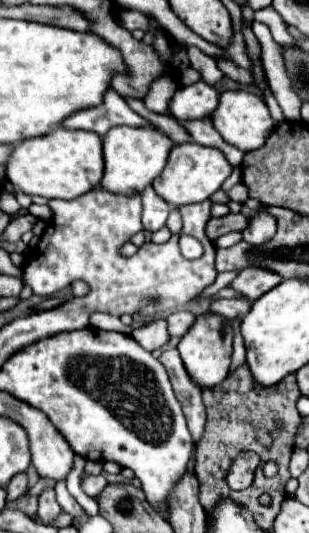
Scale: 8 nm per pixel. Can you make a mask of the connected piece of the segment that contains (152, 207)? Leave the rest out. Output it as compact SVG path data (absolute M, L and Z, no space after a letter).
M145 187L141 197L143 197L143 227L147 231L159 231L169 217L171 205L167 201L163 201L153 191L153 187Z

